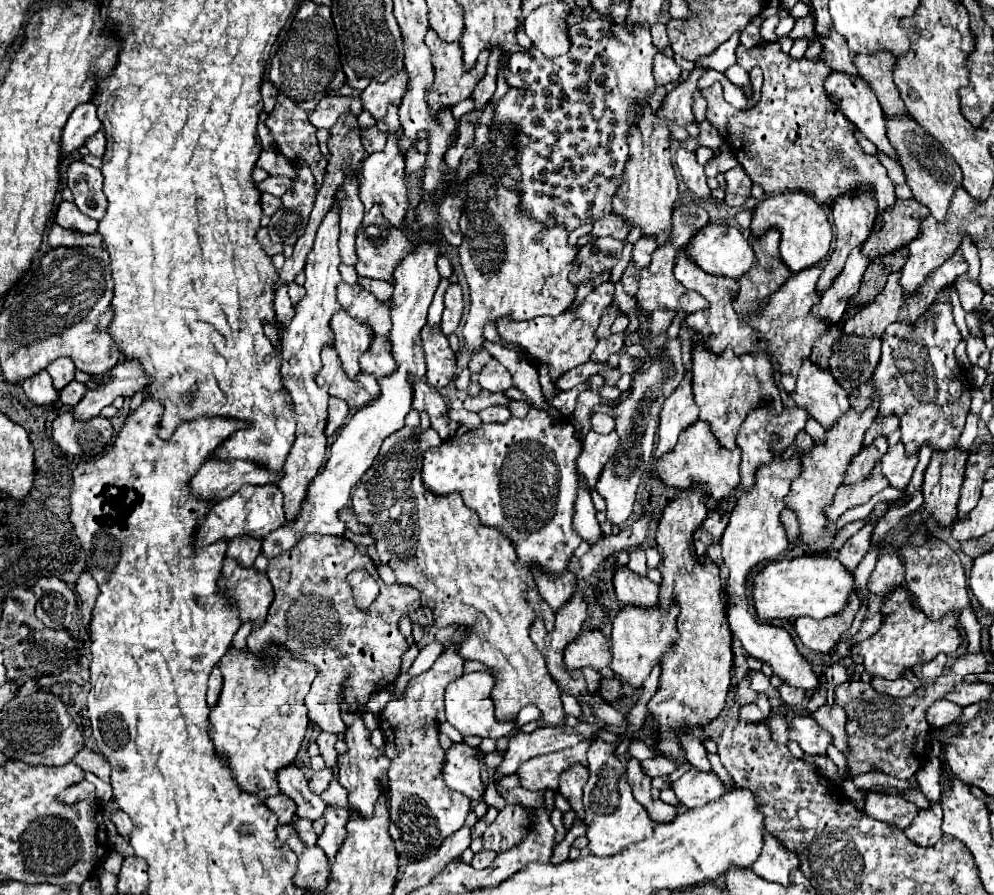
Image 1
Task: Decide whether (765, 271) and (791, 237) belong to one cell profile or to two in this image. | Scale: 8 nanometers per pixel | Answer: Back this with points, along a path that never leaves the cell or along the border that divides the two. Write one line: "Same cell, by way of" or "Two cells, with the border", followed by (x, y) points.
Two cells, with the border (752, 235), (753, 237), (761, 238), (772, 228), (781, 230), (780, 252), (783, 257), (783, 263), (790, 267), (793, 273)

